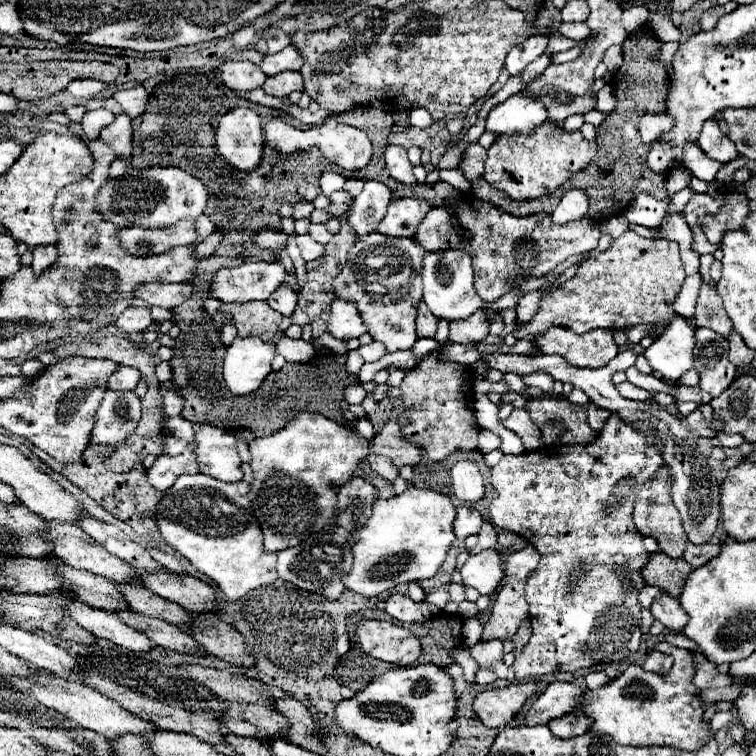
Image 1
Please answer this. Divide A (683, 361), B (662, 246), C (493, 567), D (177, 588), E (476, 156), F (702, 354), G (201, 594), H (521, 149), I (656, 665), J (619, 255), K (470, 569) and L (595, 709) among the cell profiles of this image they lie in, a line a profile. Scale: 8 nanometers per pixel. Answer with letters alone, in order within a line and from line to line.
A
B J
C K
D G
E
F
H
I
L

